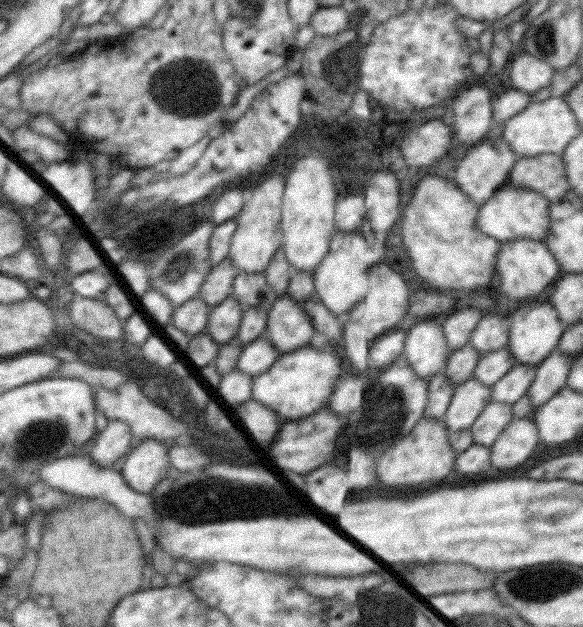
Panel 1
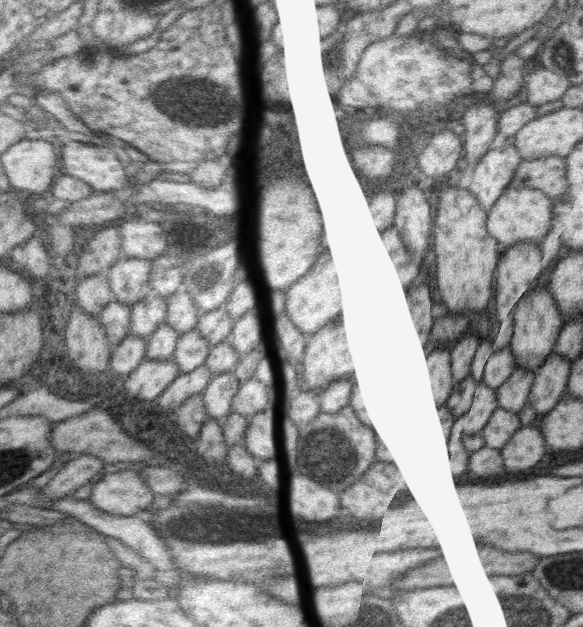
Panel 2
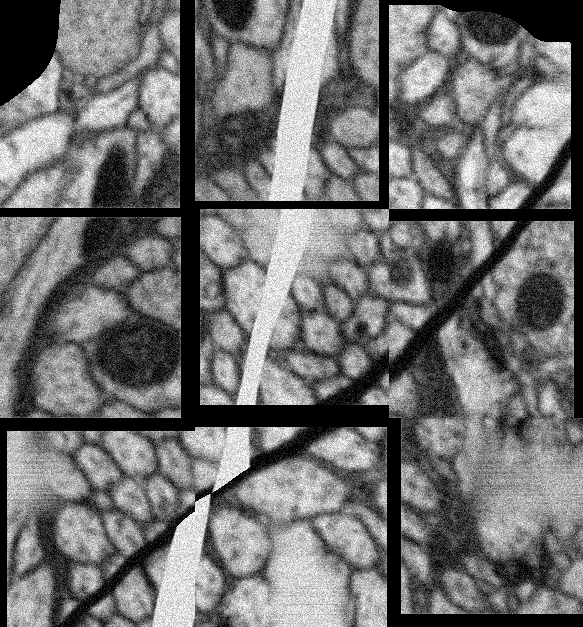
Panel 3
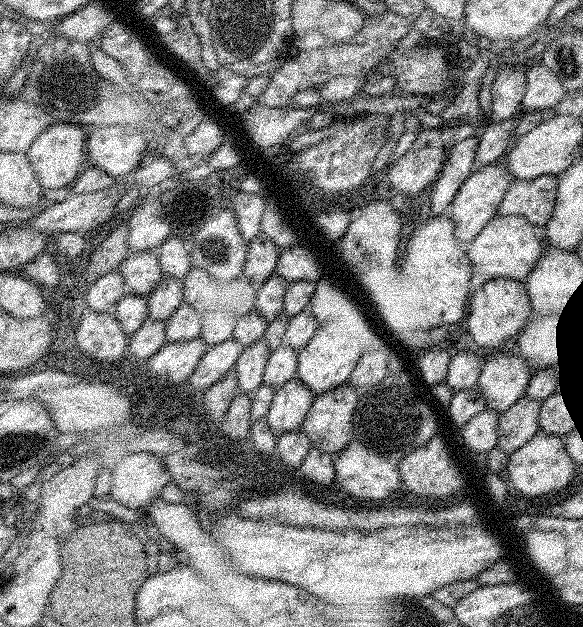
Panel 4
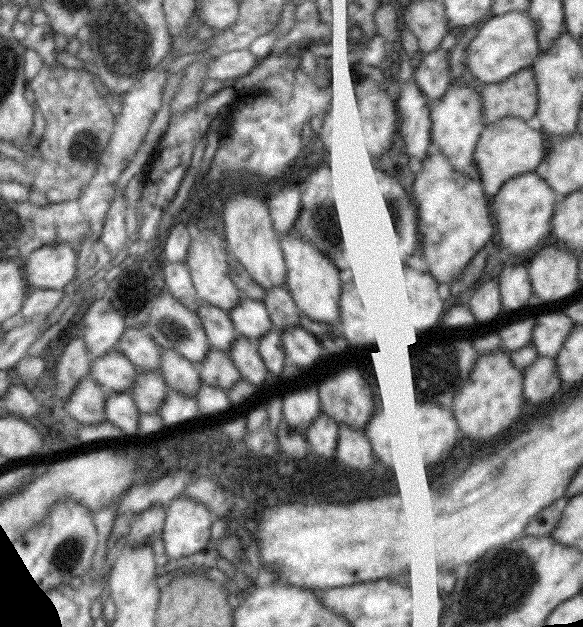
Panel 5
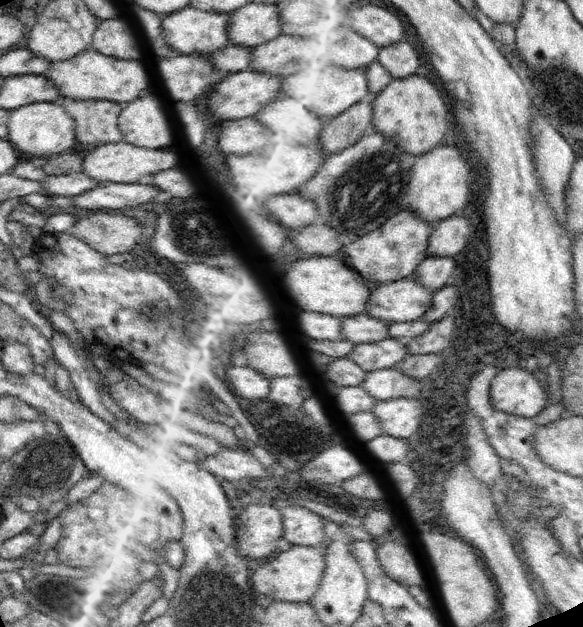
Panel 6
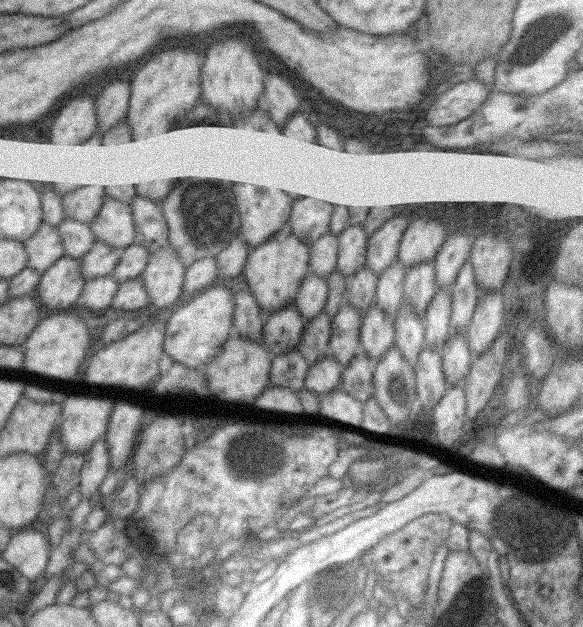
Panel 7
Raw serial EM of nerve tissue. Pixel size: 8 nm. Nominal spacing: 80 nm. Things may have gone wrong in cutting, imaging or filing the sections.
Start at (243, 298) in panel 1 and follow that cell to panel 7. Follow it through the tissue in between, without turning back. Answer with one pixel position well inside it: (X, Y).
(325, 376)

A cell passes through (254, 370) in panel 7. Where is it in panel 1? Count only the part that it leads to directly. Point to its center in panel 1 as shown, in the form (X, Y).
(351, 273)

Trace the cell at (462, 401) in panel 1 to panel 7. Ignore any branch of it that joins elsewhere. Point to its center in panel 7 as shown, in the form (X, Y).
(114, 225)

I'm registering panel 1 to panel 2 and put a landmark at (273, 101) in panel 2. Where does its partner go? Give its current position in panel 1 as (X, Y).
(311, 92)

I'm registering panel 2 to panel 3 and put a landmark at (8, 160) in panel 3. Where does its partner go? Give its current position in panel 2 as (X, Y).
(252, 625)

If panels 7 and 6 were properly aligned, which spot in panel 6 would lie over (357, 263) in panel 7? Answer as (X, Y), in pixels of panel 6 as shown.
(374, 362)

